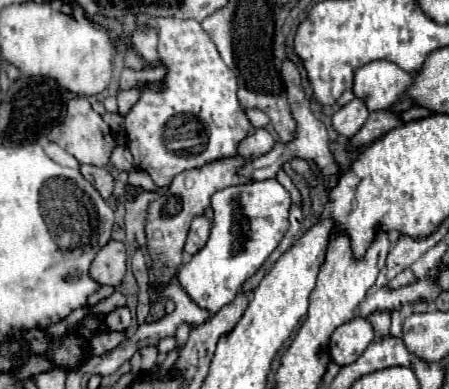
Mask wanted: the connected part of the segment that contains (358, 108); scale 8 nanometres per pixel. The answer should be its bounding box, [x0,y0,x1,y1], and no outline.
[332,99,368,137]

